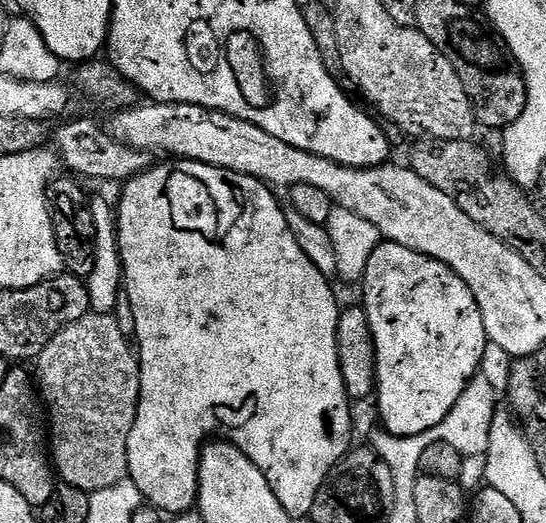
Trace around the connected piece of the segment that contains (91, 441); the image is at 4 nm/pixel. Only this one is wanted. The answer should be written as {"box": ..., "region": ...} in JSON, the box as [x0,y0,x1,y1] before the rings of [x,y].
{"box":[34,312,140,492],"region":[[[89,312],[85,318],[62,328],[58,336],[51,338],[42,348],[39,358],[35,359],[34,366],[36,366],[34,378],[38,383],[38,394],[46,407],[46,422],[50,427],[50,457],[59,481],[65,486],[82,488],[89,492],[105,490],[121,482],[128,473],[128,441],[140,403],[140,360],[133,343],[122,334],[118,320],[111,314],[100,315]]]}

